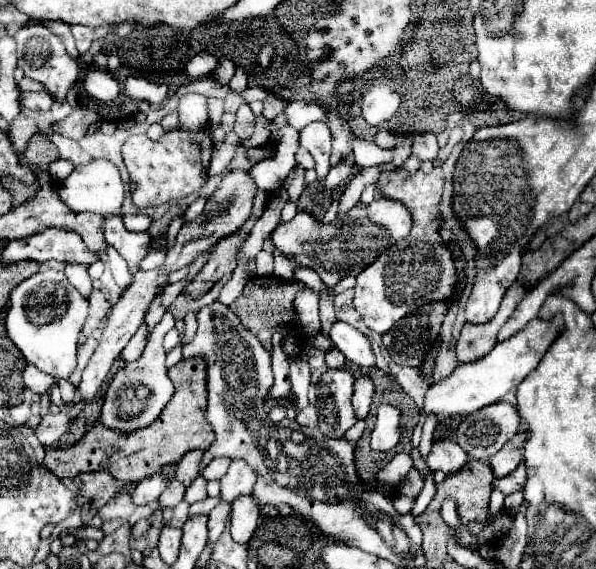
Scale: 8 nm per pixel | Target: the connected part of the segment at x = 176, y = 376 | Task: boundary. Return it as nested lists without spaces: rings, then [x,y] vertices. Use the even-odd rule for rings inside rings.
[[[183,359],[169,369],[169,379],[175,383],[175,395],[155,423],[131,433],[119,433],[97,423],[75,445],[67,449],[45,449],[47,469],[57,473],[57,477],[75,477],[81,471],[107,469],[117,481],[139,481],[169,463],[177,463],[191,449],[209,449],[213,429],[203,417],[207,401],[205,363]]]

